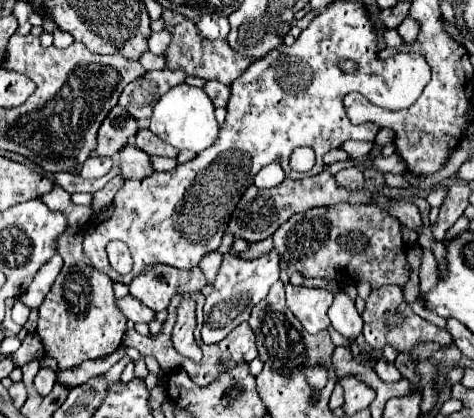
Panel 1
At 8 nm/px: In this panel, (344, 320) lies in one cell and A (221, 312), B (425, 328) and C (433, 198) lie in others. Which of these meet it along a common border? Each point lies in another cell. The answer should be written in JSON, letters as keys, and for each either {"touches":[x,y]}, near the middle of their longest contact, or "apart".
{"A":"apart","B":{"touches":[363,323]},"C":"apart"}

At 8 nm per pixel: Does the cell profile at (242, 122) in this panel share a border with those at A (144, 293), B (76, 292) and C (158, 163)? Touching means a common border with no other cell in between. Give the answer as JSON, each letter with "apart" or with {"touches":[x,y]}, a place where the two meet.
{"A":{"touches":[163,264]},"B":{"touches":[89,259]},"C":{"touches":[165,170]}}

